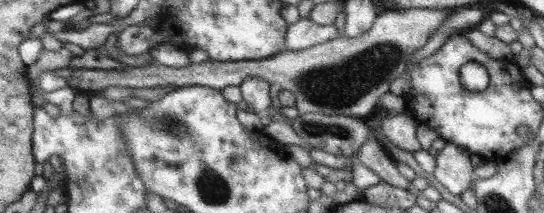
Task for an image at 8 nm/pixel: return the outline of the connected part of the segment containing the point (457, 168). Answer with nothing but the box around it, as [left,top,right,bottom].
[432,142,474,196]

